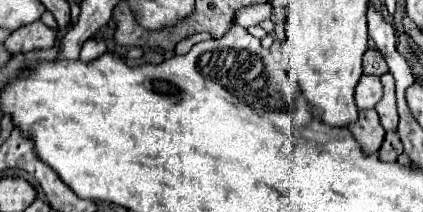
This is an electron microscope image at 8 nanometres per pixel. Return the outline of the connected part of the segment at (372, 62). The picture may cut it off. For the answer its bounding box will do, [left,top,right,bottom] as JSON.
[364,50,388,76]

